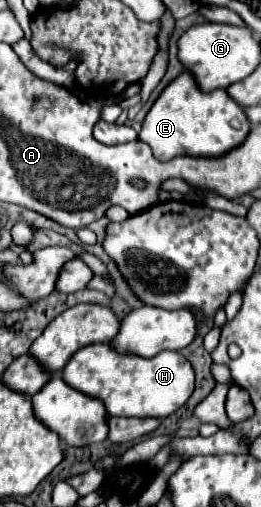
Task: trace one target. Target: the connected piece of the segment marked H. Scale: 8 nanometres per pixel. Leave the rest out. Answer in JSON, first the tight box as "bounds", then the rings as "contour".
{"bounds":[61,342,195,418],"contour":[[[103,342],[77,350],[61,374],[75,390],[103,400],[111,416],[165,418],[177,412],[195,388],[195,372],[189,360],[179,352],[161,352],[153,358],[141,358],[135,354],[121,354],[111,344]]]}

